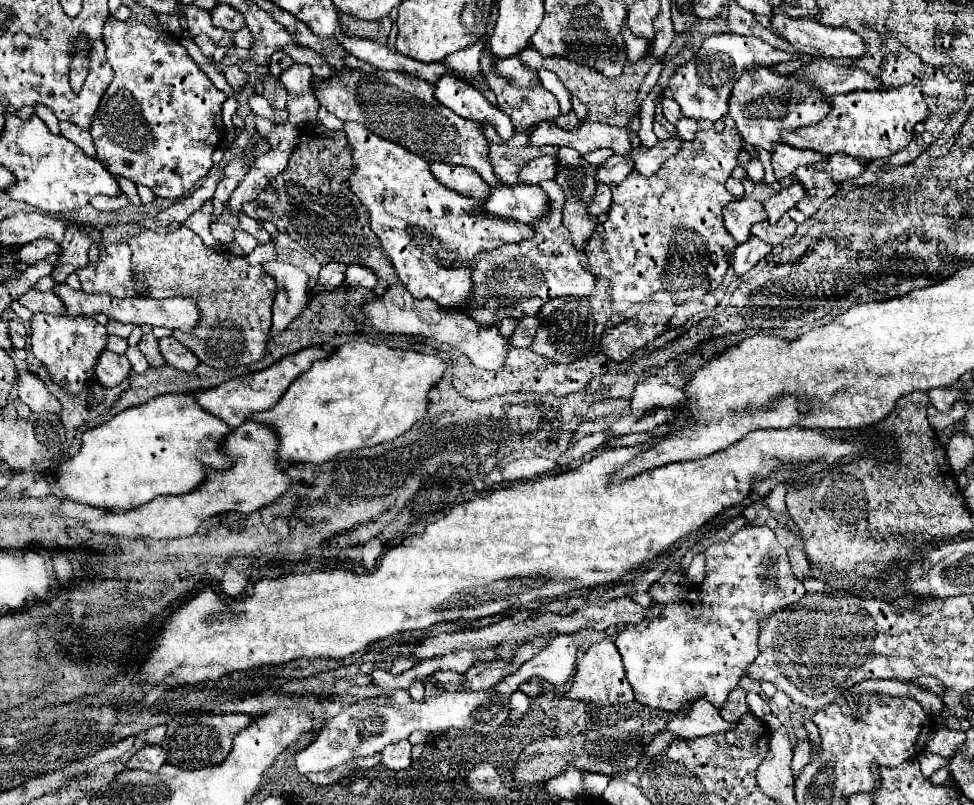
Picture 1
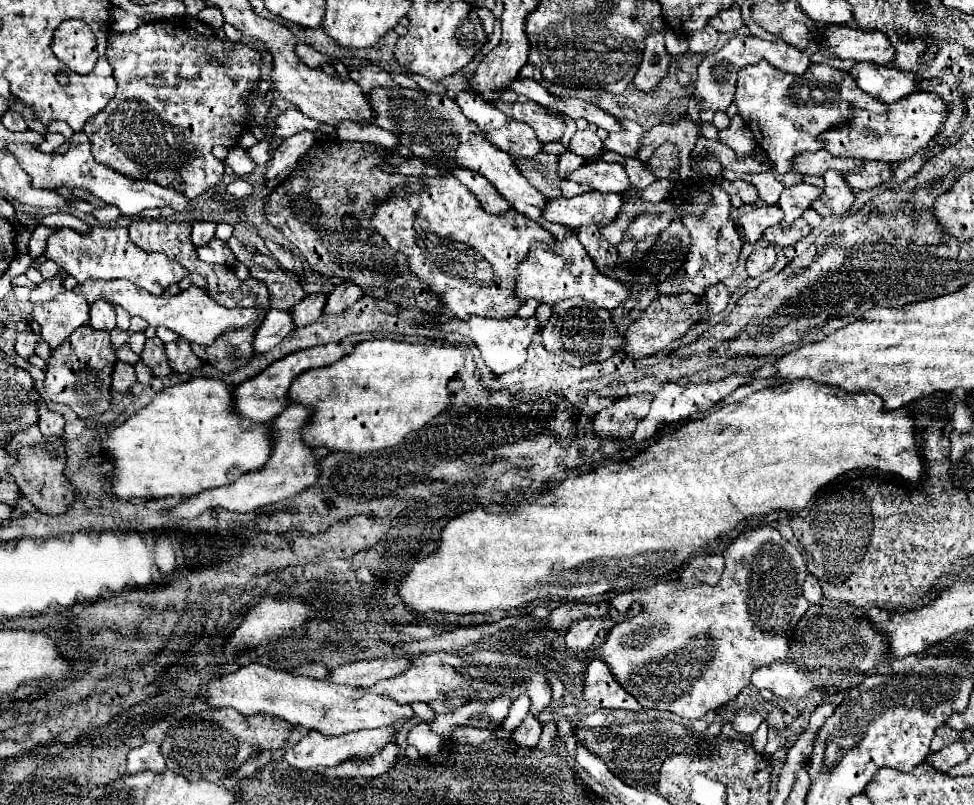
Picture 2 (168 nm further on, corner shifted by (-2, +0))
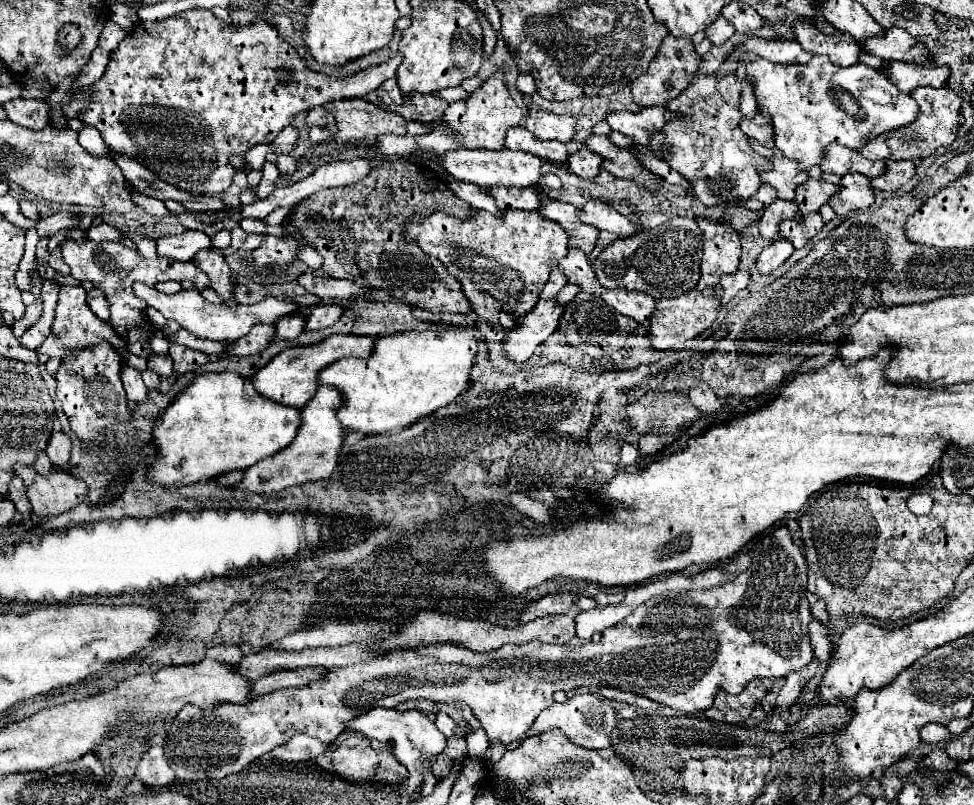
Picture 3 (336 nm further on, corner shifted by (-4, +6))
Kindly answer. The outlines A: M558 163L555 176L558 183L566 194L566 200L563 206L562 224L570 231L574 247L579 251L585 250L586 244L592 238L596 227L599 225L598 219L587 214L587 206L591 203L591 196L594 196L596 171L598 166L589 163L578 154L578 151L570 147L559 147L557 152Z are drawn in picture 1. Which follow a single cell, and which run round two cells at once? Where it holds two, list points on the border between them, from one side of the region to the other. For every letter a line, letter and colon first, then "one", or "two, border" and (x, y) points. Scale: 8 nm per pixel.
A: one

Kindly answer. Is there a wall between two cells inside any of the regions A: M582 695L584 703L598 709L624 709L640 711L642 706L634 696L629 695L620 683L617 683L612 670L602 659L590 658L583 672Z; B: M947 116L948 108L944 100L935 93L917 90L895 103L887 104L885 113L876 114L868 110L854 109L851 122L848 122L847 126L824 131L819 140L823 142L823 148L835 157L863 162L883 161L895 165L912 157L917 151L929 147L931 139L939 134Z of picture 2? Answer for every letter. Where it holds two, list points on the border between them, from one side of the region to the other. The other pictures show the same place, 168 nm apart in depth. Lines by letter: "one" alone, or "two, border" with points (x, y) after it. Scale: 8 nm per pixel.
A: one
B: one

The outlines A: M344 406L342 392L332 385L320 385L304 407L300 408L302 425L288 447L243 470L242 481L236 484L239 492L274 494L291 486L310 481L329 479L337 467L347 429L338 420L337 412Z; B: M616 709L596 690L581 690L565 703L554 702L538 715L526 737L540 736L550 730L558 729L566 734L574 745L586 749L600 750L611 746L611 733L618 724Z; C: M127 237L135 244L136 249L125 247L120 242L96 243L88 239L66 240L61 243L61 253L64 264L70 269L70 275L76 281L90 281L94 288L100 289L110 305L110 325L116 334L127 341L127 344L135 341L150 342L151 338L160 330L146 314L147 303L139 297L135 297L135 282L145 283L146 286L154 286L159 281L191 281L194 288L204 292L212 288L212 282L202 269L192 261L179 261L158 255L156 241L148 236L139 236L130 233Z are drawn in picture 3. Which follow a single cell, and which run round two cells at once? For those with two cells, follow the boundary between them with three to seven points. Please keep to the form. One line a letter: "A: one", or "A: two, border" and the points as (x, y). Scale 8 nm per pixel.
A: one
B: one
C: one

